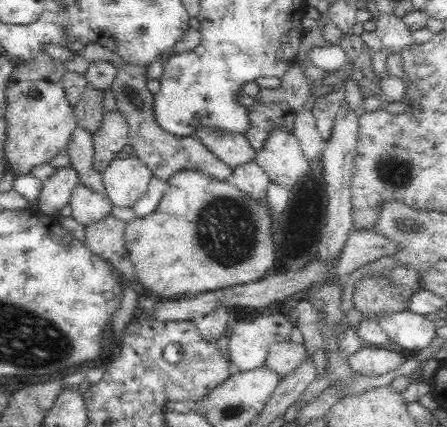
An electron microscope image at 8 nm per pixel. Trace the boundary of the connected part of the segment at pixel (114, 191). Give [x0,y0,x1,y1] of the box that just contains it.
[101,156,152,208]

